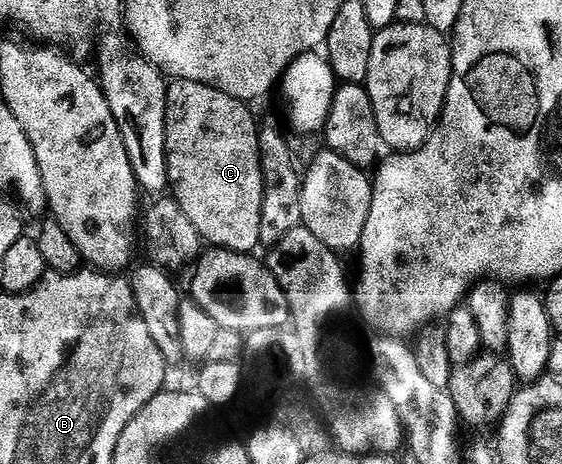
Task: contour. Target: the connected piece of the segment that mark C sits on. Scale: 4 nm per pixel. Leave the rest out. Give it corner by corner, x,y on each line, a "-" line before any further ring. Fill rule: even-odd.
179,78
168,83
165,91
165,164
169,169
169,186
177,206
187,216
187,220
197,229
200,237
213,248
233,250
236,254
249,254
261,239
261,205
263,204
263,180
261,176
261,158
257,149
258,123
253,123
253,114
246,103
238,98
227,96
216,86
208,86
195,80

